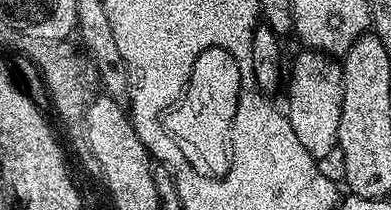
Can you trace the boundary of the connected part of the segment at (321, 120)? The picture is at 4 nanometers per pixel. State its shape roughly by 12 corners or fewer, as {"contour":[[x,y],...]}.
{"contour":[[302,50],[288,76],[291,129],[315,159],[337,146],[341,63]]}

